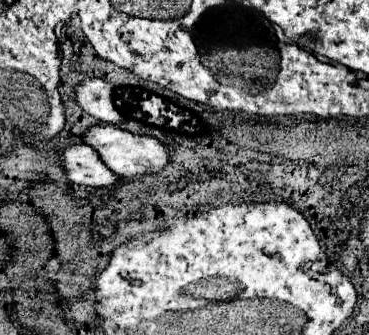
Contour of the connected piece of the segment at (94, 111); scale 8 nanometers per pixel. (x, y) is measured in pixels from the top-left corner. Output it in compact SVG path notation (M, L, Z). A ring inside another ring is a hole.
M85 79L81 85L75 87L77 103L89 115L99 119L105 125L121 125L127 121L115 107L115 87L103 79Z

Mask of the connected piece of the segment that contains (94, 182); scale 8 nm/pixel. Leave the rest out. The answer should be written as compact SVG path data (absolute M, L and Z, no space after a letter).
M73 145L61 153L61 159L67 169L69 181L87 187L111 187L121 181L117 173L113 173L99 153L89 145Z

